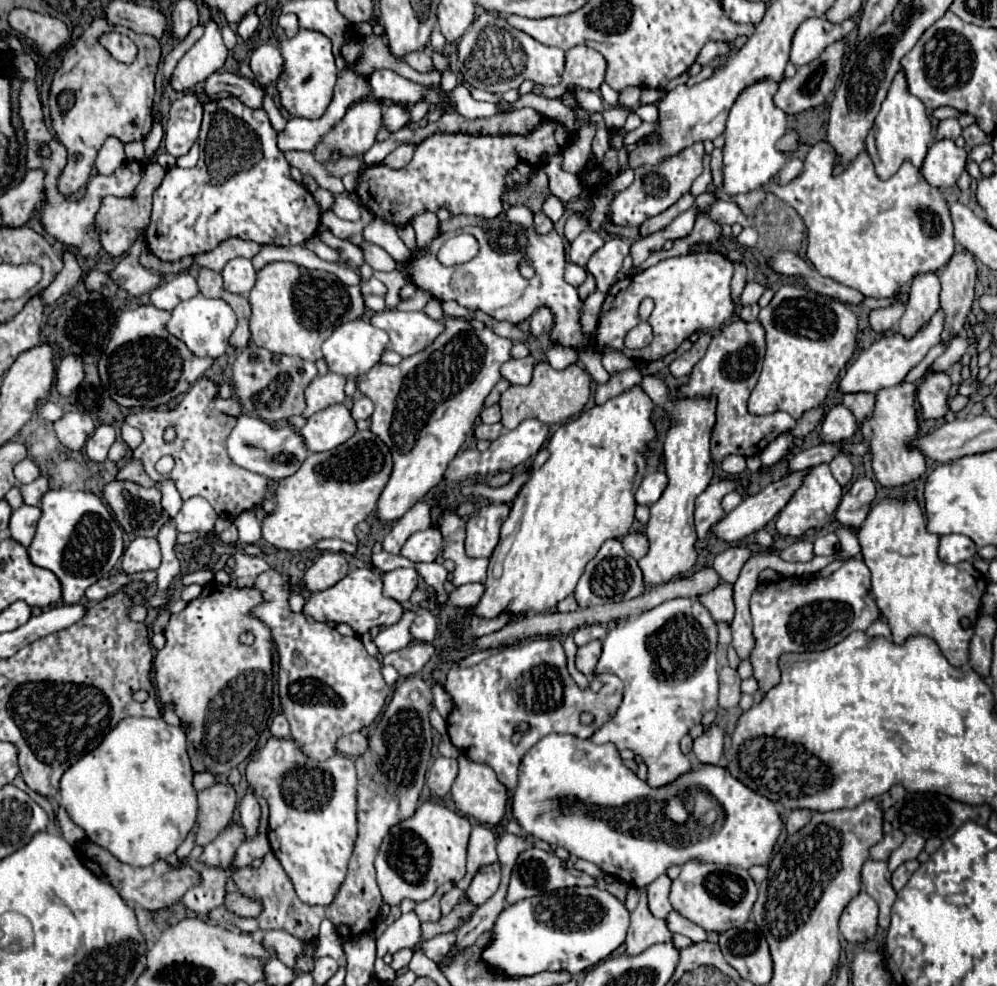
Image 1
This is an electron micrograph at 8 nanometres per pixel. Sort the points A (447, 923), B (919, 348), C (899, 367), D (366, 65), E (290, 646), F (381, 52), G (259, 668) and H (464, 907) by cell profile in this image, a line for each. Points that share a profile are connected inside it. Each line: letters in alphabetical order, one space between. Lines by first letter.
A H
B C
D F
E
G

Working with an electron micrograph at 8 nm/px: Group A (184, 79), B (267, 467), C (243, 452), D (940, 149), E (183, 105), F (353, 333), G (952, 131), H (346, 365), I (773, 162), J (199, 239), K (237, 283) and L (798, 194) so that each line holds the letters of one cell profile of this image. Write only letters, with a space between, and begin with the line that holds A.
A
B C
D
E
F H
G
I
J
K
L

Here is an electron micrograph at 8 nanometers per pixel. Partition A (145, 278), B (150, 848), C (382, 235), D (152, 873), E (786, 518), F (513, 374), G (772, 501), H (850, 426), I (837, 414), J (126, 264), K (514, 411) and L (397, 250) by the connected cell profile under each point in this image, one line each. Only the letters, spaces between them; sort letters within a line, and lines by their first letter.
A J
B
C L
D
E
F
G
H I
K

